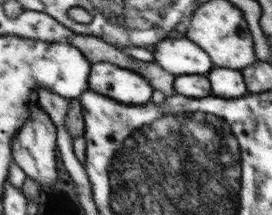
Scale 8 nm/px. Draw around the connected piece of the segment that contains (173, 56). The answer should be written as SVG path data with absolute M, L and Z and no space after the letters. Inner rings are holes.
M187 38L159 42L155 62L171 74L207 74L213 68L209 56Z

